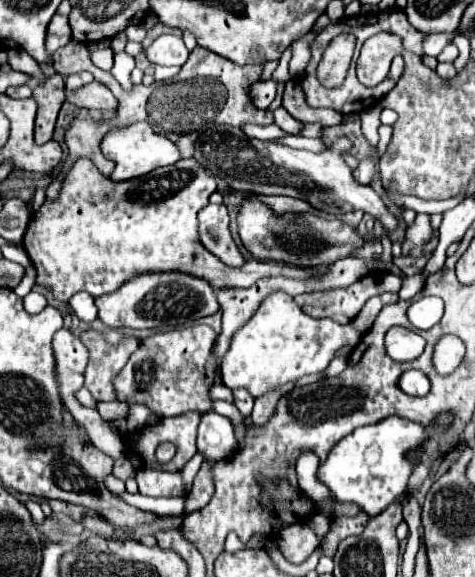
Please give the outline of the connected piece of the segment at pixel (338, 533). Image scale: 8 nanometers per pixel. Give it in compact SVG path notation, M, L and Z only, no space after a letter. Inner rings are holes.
M362 512L354 518L338 518L332 520L332 530L326 536L326 544L324 544L324 554L334 556L336 554L336 546L340 544L340 540L344 540L350 534L360 534L364 524L368 522L368 516Z

